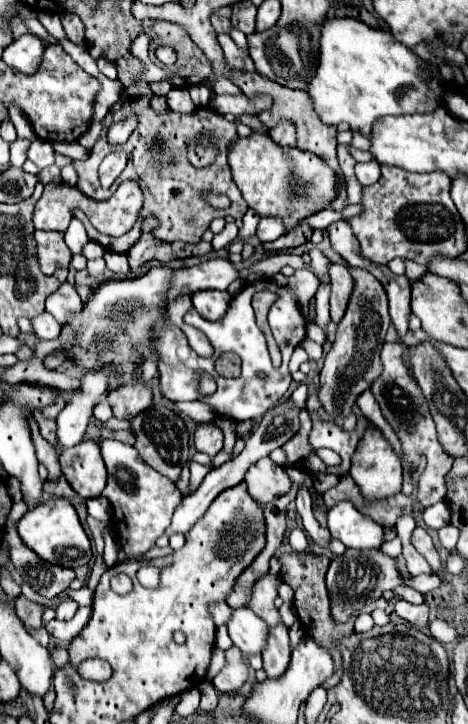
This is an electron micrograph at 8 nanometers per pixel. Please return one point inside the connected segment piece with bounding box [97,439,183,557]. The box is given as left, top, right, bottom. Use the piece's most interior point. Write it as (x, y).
(144, 500)

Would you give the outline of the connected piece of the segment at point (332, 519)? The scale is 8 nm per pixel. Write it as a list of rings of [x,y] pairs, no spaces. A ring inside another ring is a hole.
[[[349,501],[331,507],[327,519],[331,537],[339,539],[349,549],[371,551],[383,545],[383,527],[371,523],[371,519],[361,515]]]

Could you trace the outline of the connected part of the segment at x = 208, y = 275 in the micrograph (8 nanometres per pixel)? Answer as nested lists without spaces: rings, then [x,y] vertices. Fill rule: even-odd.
[[[209,259],[195,267],[177,269],[171,275],[171,289],[167,291],[167,305],[183,297],[185,291],[189,295],[205,289],[227,289],[237,279],[237,269],[229,259]]]

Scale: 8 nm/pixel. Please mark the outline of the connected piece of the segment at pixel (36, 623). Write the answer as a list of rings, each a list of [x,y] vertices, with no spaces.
[[[17,597],[15,599],[15,609],[17,609],[17,615],[19,619],[25,623],[27,629],[41,629],[41,605],[39,603],[33,603],[29,601],[27,597]]]

